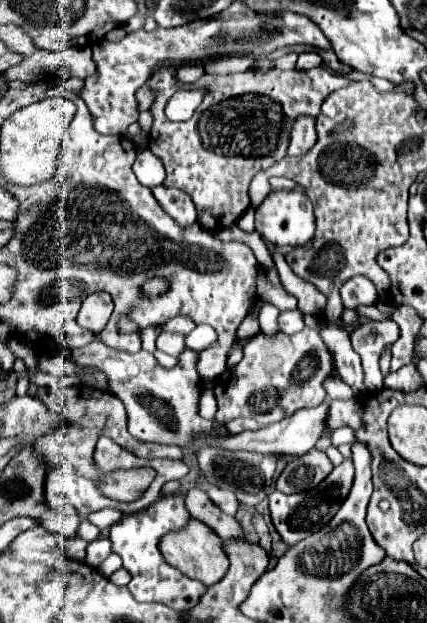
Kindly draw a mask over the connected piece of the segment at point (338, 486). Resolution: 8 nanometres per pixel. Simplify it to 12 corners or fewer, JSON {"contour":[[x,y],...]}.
{"contour":[[343,460],[319,486],[269,494],[273,526],[287,546],[321,530],[353,484]]}

